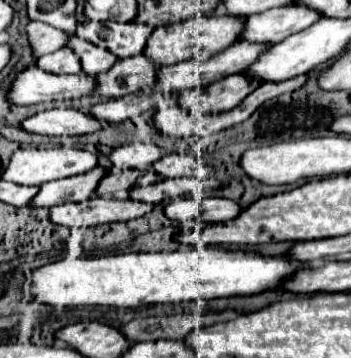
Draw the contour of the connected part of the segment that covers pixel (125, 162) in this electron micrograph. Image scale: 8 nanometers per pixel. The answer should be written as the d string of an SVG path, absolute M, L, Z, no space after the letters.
M131 143L127 149L119 151L119 155L109 153L109 161L117 169L145 169L151 167L157 159L163 157L163 149L157 145L145 145L145 143Z

